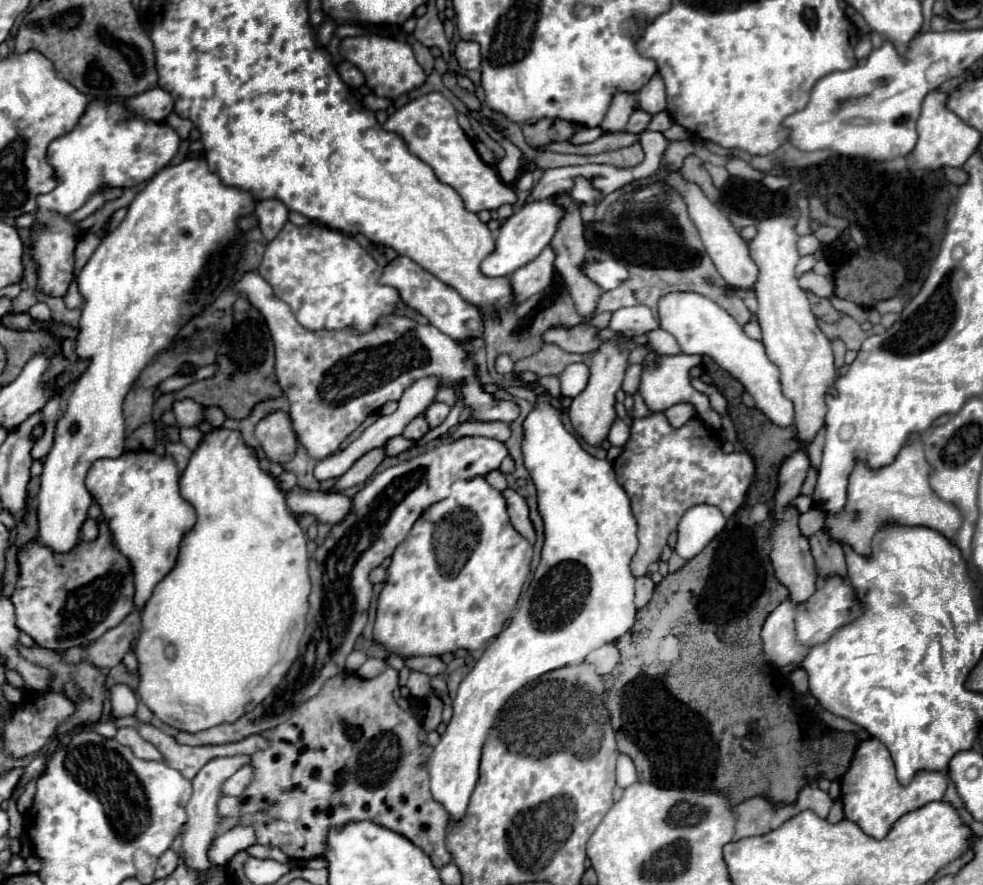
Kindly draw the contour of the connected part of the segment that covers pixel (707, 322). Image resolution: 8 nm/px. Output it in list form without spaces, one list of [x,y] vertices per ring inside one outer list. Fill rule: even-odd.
[[[692,291],[666,293],[658,299],[658,319],[660,327],[676,337],[680,349],[686,355],[708,355],[730,375],[740,379],[746,391],[754,397],[756,407],[764,411],[764,415],[772,423],[780,427],[788,427],[794,423],[794,405],[784,397],[780,387],[780,371],[768,359],[764,345],[760,341],[750,339],[742,331],[742,325],[732,321],[732,317],[712,299]]]

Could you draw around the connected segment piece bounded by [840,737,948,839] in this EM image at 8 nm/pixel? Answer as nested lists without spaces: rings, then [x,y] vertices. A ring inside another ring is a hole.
[[[868,737],[858,743],[852,763],[840,779],[840,787],[840,799],[844,805],[846,819],[858,823],[866,835],[874,839],[884,839],[894,821],[898,821],[904,813],[910,813],[932,801],[942,801],[944,791],[948,787],[948,777],[942,771],[918,771],[910,785],[900,785],[886,745],[874,737]]]

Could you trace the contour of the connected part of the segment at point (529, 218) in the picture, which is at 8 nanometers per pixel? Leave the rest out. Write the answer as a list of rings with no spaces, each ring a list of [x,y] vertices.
[[[548,197],[544,201],[534,201],[524,205],[522,209],[518,209],[500,229],[498,237],[496,237],[496,247],[494,251],[482,261],[480,271],[486,277],[508,277],[512,275],[516,269],[524,267],[526,263],[530,263],[532,259],[536,259],[544,247],[550,245],[550,239],[556,233],[556,225],[558,221],[564,217],[564,209],[560,209],[554,203],[554,197]]]

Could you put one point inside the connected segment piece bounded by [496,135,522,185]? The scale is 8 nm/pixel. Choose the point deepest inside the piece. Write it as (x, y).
(509, 167)

